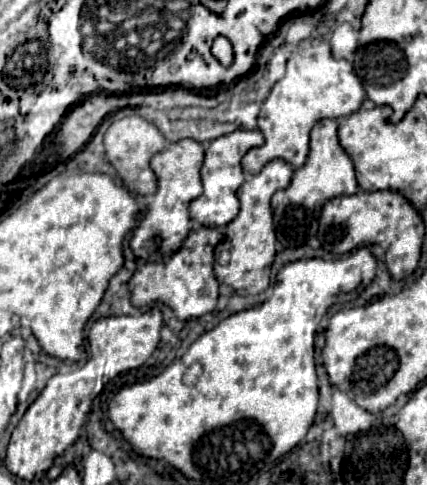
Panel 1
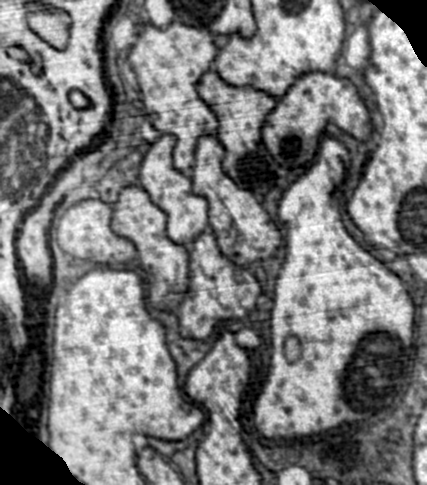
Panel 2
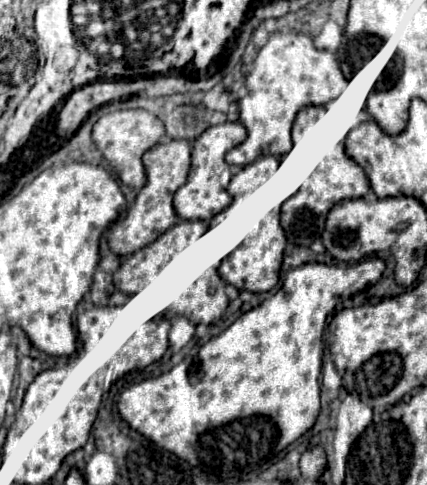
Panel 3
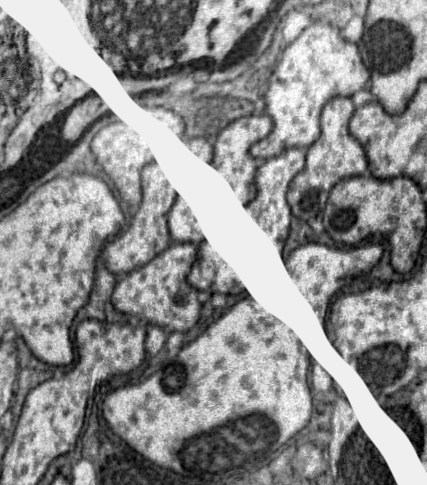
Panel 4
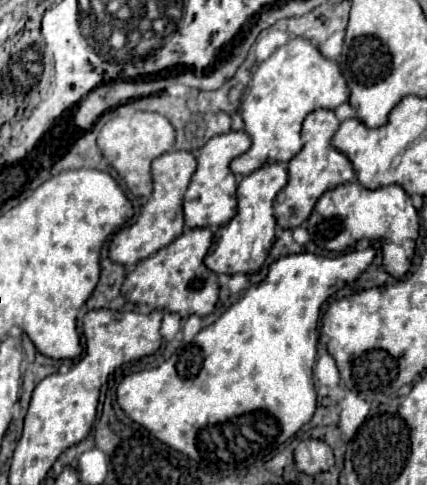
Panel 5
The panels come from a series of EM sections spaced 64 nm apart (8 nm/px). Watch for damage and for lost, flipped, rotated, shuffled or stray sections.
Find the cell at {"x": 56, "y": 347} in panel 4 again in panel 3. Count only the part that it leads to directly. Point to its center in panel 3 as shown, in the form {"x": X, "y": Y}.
{"x": 30, "y": 265}

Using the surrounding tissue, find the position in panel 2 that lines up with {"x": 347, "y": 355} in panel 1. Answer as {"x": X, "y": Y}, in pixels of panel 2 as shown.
{"x": 387, "y": 226}

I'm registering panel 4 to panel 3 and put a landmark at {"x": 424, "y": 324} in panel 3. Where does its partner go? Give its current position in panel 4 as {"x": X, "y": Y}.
{"x": 424, "y": 314}

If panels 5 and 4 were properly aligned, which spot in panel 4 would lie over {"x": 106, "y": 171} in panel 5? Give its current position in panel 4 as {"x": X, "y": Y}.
{"x": 99, "y": 177}

